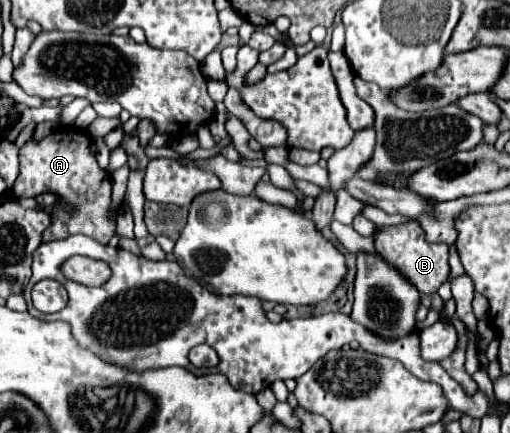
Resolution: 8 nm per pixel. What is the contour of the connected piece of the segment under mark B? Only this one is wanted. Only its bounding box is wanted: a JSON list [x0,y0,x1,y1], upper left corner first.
[375,220,449,294]

